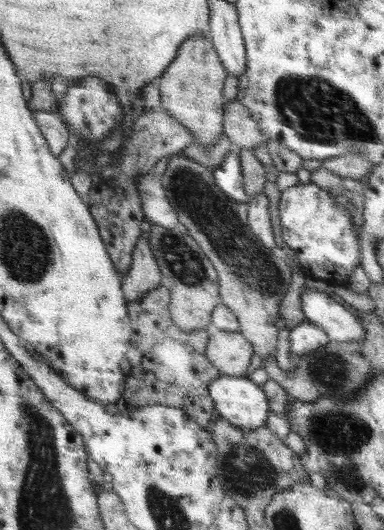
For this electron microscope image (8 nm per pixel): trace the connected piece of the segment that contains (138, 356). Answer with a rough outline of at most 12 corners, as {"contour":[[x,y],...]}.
{"contour":[[164,286],[130,302],[126,410],[181,408],[206,426],[211,335],[186,332]]}

